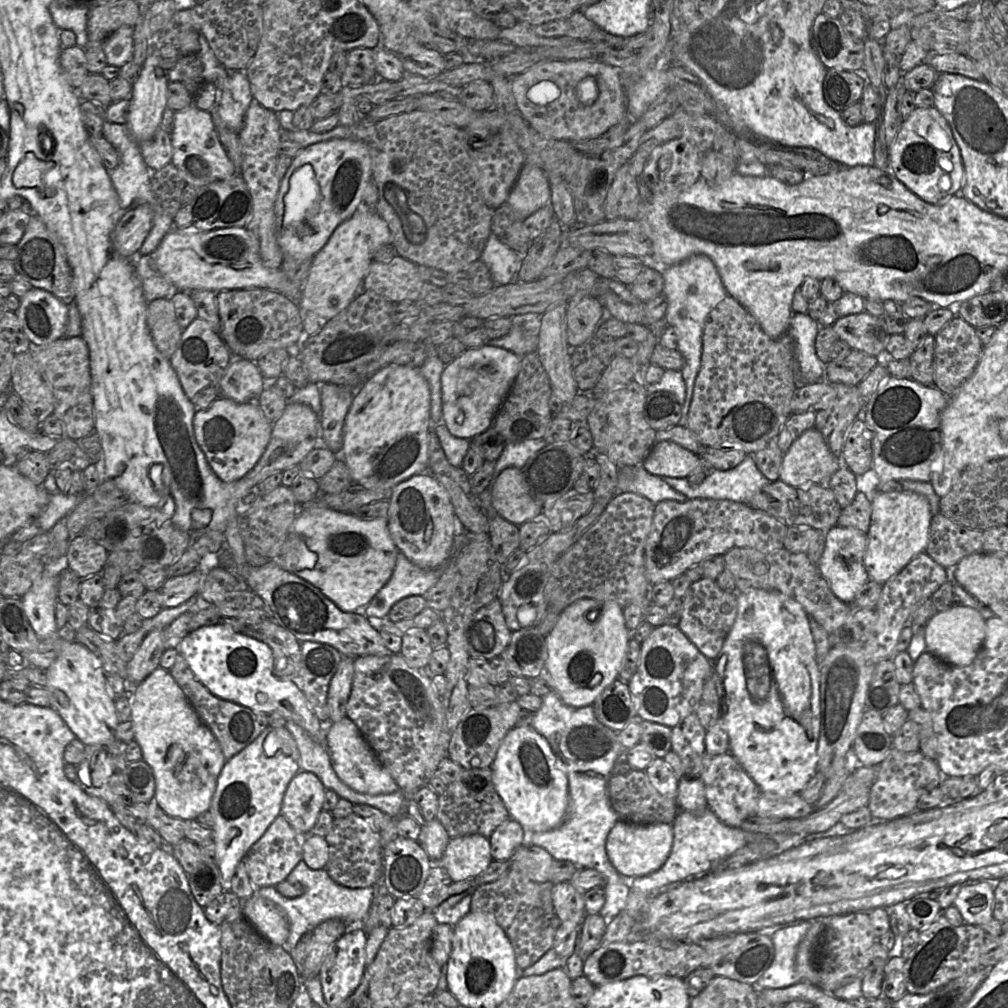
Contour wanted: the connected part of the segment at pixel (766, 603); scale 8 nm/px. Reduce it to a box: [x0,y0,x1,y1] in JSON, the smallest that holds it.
[712,589,820,797]

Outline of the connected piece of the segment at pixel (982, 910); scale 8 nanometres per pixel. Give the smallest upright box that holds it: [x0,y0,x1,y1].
[953,881,993,926]

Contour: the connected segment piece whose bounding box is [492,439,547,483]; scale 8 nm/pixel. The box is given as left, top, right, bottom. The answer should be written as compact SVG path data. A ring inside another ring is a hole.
M544 439L526 440L523 442L506 442L504 449L495 462L493 480L506 468L522 469L536 452L547 445Z

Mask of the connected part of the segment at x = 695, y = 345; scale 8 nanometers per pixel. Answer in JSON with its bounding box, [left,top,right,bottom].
[662,254,727,427]

